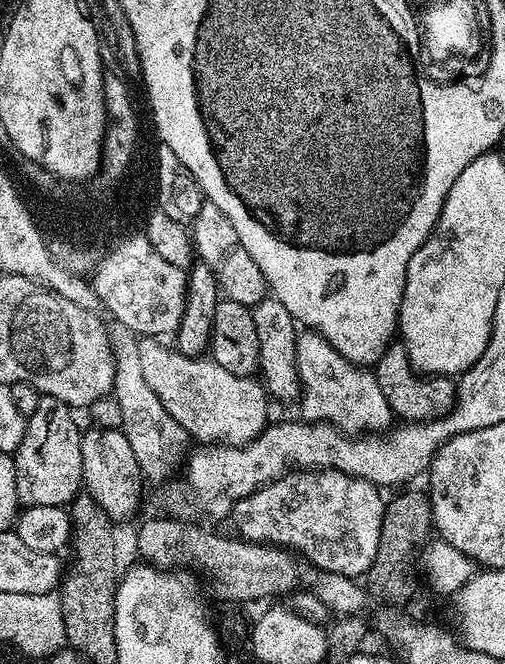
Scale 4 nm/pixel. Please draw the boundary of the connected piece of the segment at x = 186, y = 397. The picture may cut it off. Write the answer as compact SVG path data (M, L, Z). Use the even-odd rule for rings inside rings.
M152 342L152 344L147 348L147 346L141 347L140 357L142 358L142 374L146 374L146 382L150 382L150 390L154 390L154 394L158 394L158 398L162 402L162 406L166 406L166 410L170 410L170 414L174 418L174 422L178 422L184 427L189 437L193 441L199 442L204 446L217 446L217 445L227 445L227 446L243 446L248 444L254 439L254 437L259 436L261 432L264 431L266 425L269 423L270 417L268 417L268 404L270 405L270 397L261 381L259 379L253 378L251 376L239 376L238 374L230 374L230 370L222 370L222 366L218 366L216 361L211 358L193 358L191 356L183 356L180 351L175 347L169 346L169 348L163 348L163 343Z

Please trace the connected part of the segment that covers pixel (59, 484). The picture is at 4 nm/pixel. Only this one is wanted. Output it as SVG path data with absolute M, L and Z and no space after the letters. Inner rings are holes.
M41 395L38 410L26 418L24 437L14 453L16 493L24 506L71 505L81 495L83 480L82 428L76 425L73 409L53 396Z

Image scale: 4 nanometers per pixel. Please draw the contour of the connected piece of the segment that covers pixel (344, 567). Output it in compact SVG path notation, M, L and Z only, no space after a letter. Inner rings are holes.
M337 468L289 470L280 479L263 484L259 490L239 500L232 507L230 516L236 519L236 528L240 531L237 533L252 532L250 536L255 543L279 546L293 553L301 552L313 564L311 567L321 572L360 578L368 573L378 554L386 505L385 497L380 495L382 492L377 485L340 472Z

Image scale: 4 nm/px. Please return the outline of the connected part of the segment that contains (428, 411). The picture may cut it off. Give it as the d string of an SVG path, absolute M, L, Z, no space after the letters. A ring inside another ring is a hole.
M403 343L389 344L388 349L376 361L374 371L378 386L390 406L393 417L401 421L410 424L425 424L427 420L440 420L447 416L456 405L457 381L447 376L418 374L408 361L408 352Z

